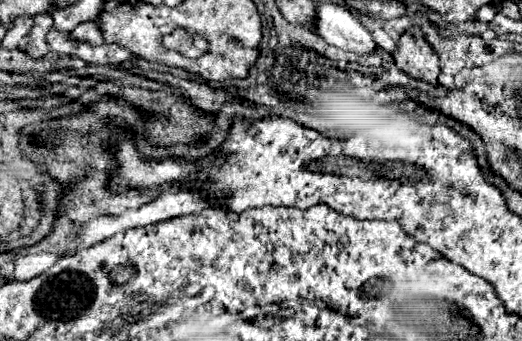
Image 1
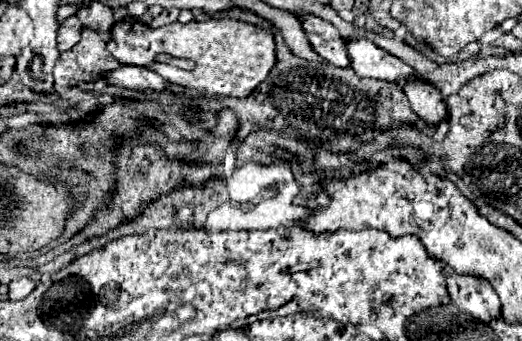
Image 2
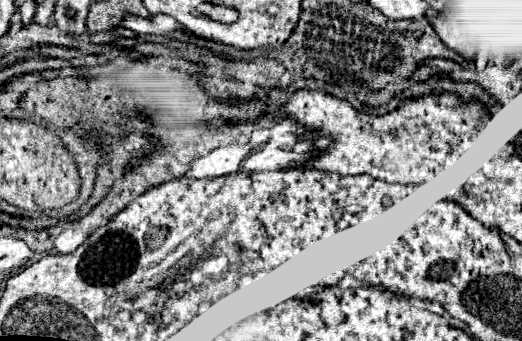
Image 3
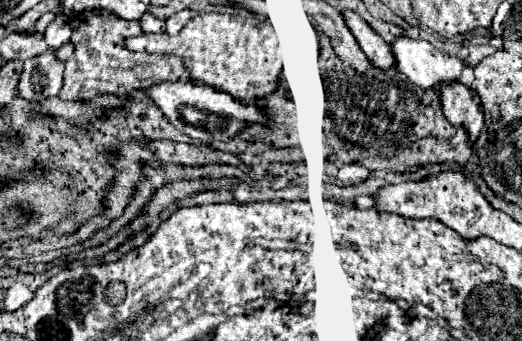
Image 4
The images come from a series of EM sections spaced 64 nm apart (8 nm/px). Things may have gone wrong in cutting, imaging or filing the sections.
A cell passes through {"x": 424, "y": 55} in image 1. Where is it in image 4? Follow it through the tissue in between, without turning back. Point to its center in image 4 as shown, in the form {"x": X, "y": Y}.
{"x": 464, "y": 108}

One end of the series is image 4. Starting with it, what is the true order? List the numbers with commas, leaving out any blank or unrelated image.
4, 2, 3, 1

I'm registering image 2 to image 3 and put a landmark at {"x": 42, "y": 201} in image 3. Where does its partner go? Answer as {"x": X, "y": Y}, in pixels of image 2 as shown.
{"x": 8, "y": 239}

